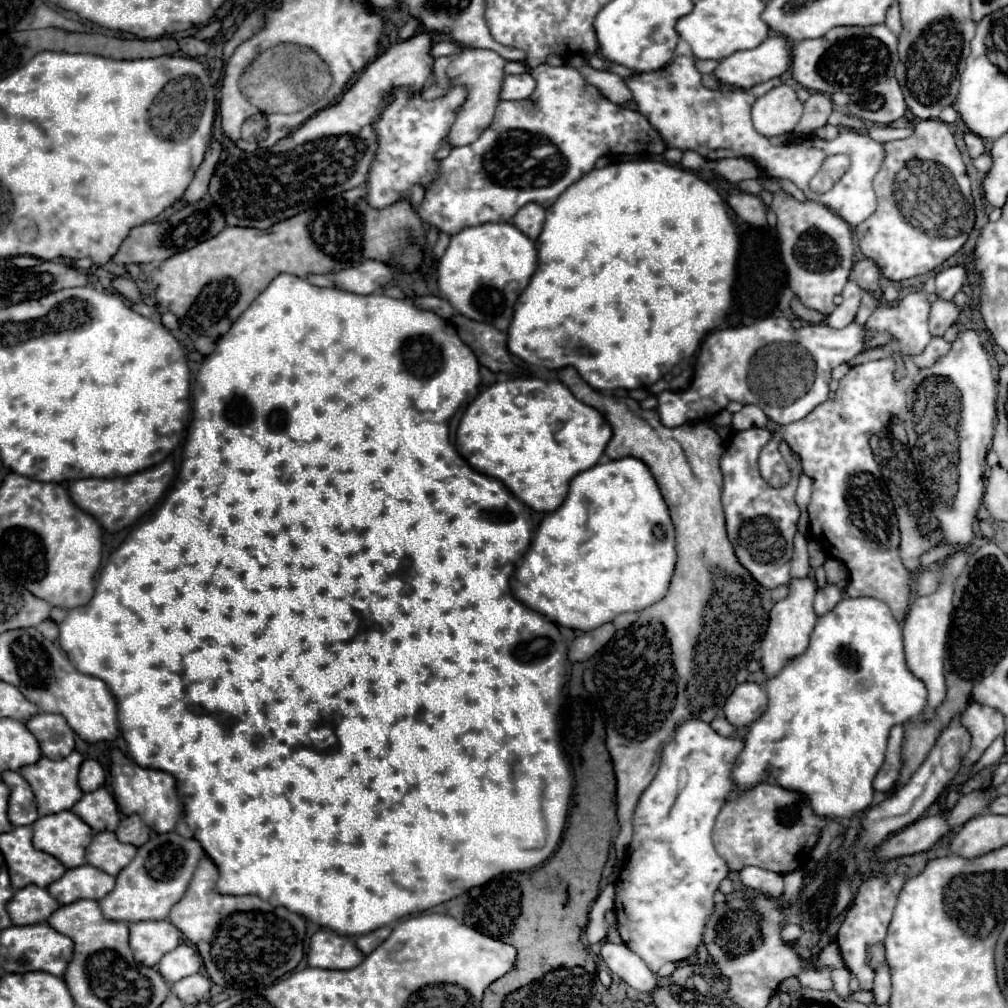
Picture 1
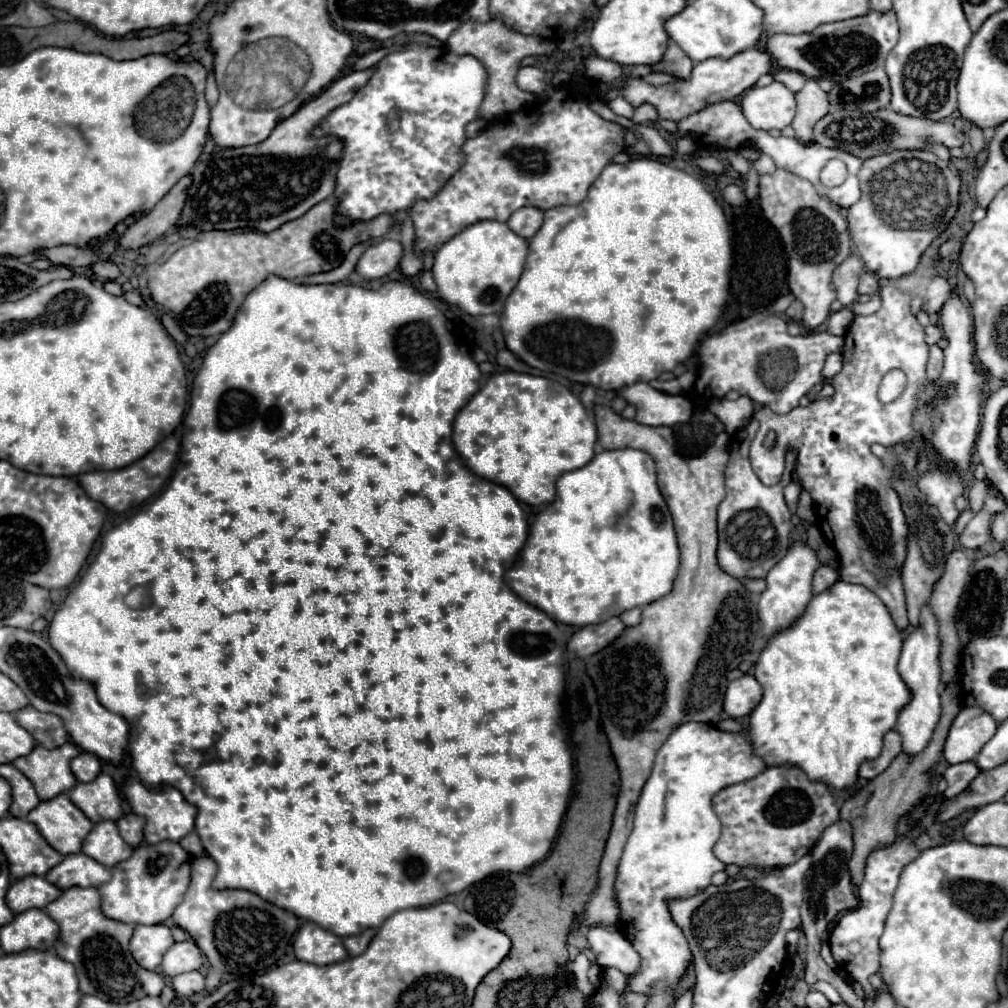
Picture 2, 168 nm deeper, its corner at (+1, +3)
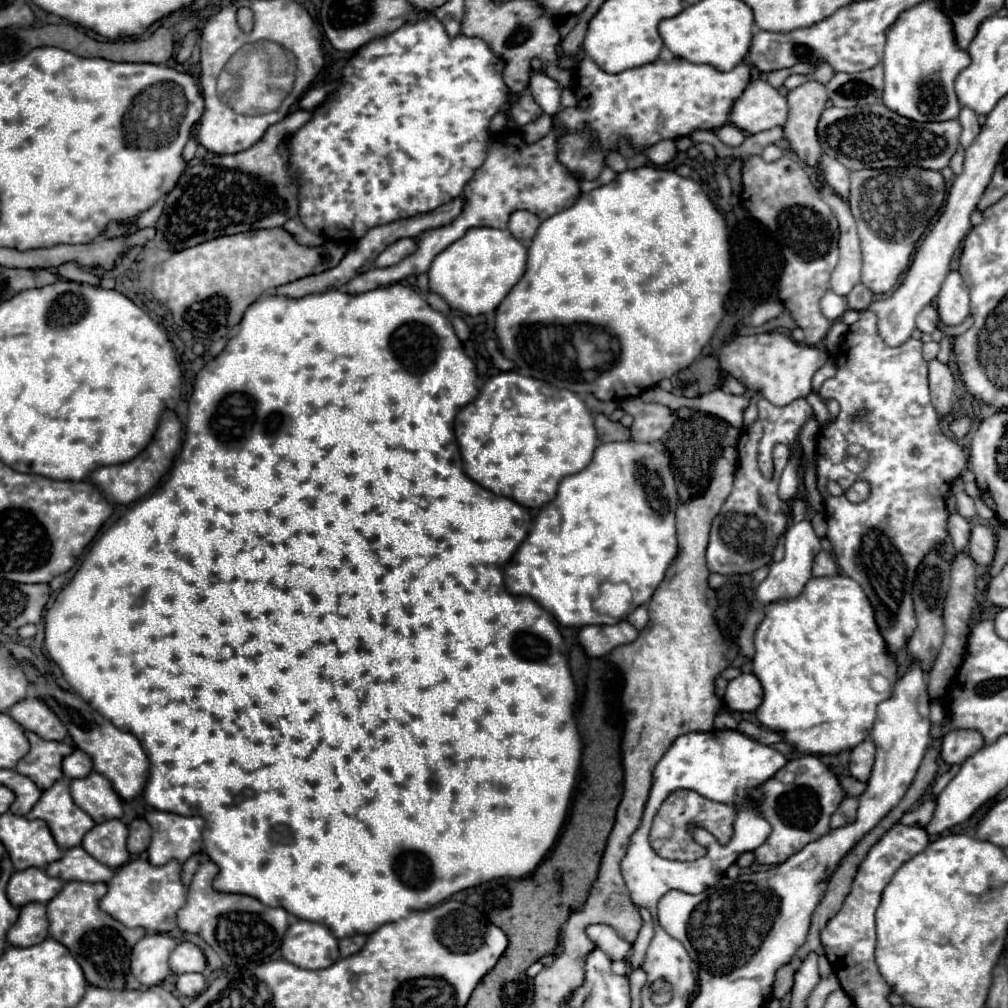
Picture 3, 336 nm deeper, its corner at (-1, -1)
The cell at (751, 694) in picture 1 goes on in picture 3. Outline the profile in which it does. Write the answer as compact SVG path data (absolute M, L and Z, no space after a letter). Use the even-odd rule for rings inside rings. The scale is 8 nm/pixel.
M743 672L737 678L729 680L723 700L733 712L753 712L761 704L761 698L763 690L757 676L751 672Z

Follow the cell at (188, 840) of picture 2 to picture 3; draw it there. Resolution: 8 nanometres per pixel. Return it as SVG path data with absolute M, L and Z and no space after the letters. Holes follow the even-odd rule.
M193 854L185 864L183 864L183 872L181 872L181 882L185 884L185 886L189 886L189 882L191 882L191 878L193 878L193 874L195 874L195 870L197 870L197 866L199 866L199 854Z

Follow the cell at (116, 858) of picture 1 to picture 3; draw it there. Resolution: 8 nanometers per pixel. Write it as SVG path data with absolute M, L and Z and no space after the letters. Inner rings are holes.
M113 818L109 822L95 824L93 830L85 834L81 846L93 858L107 864L109 868L119 868L129 860L125 842L127 842L127 826L121 820Z

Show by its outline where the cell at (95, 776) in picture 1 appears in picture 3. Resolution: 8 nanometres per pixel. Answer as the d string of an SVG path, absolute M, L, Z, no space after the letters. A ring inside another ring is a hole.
M73 750L73 754L69 754L65 760L63 760L63 764L61 764L61 768L63 768L63 776L65 778L85 778L91 770L93 770L93 762L91 762L91 758L83 752L83 750Z

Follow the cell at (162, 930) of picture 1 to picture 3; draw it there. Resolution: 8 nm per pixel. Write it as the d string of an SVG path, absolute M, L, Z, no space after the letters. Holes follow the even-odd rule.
M167 934L143 936L131 954L131 972L143 986L157 986L169 974L169 954L175 948L175 940Z

